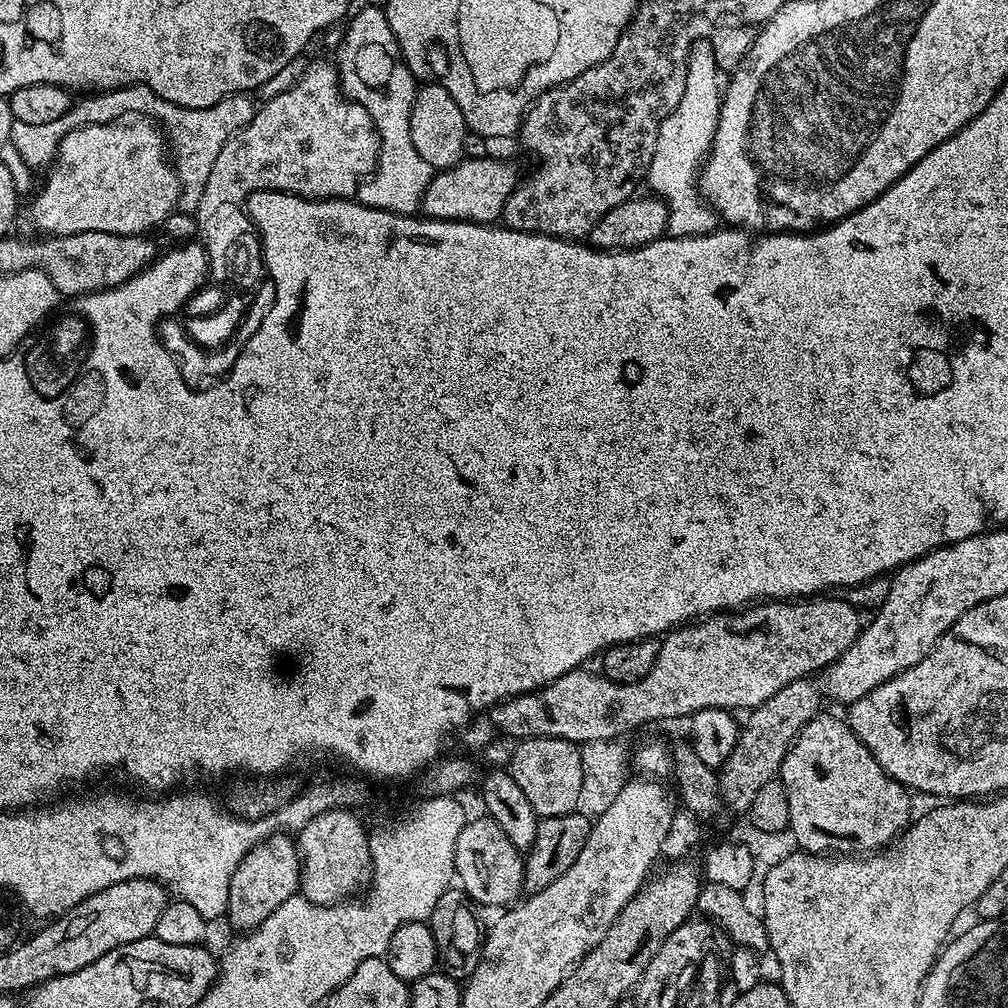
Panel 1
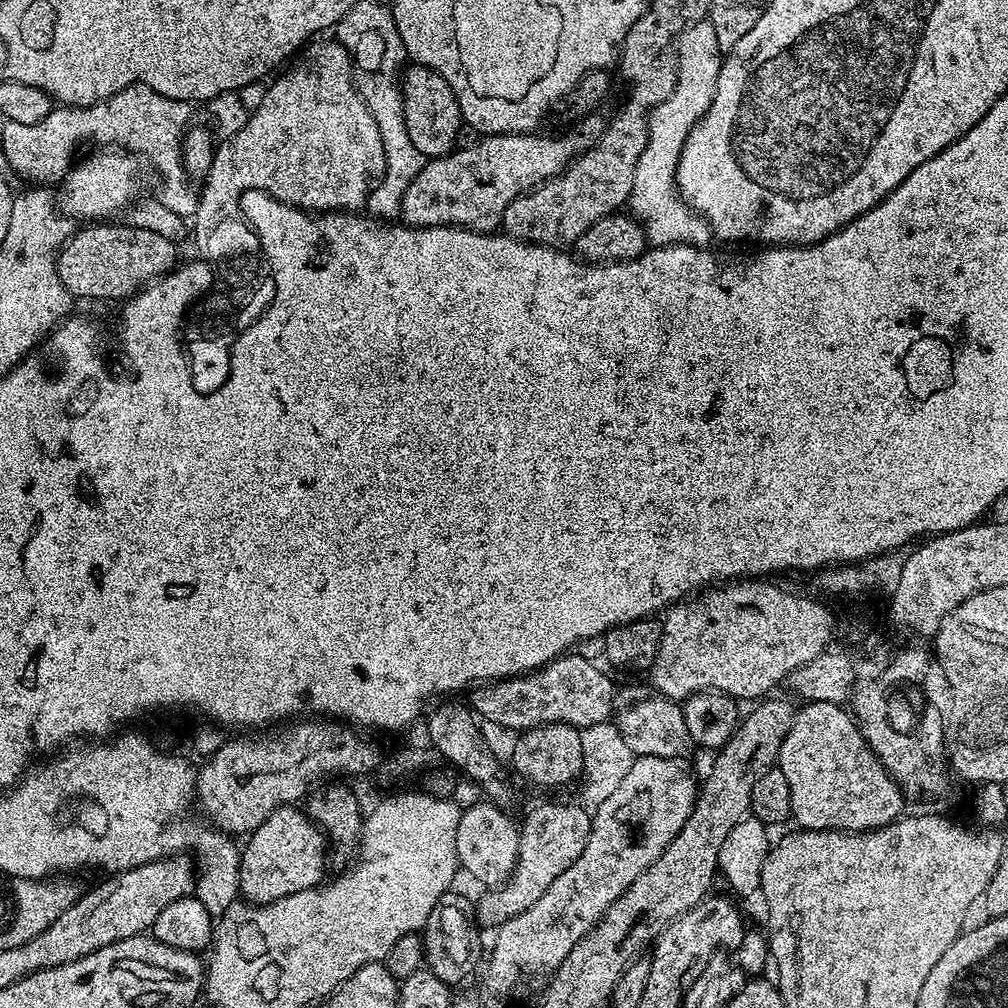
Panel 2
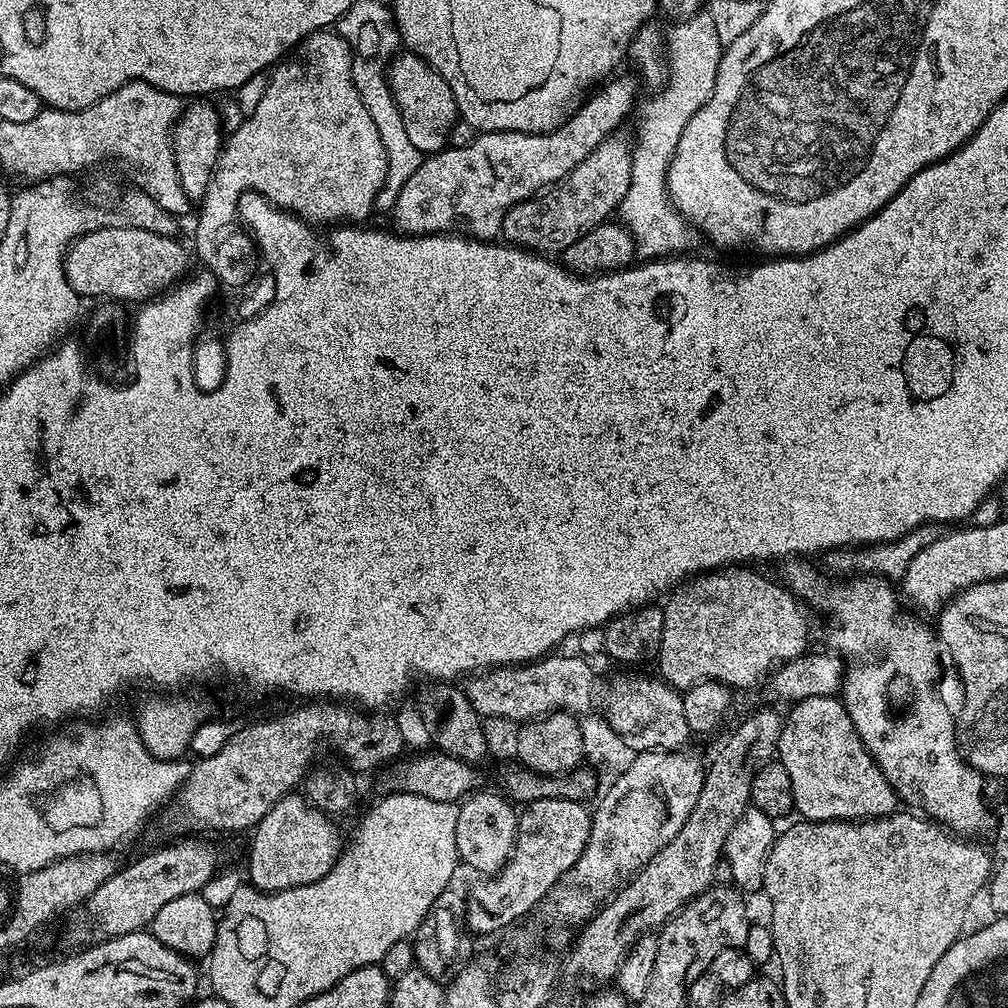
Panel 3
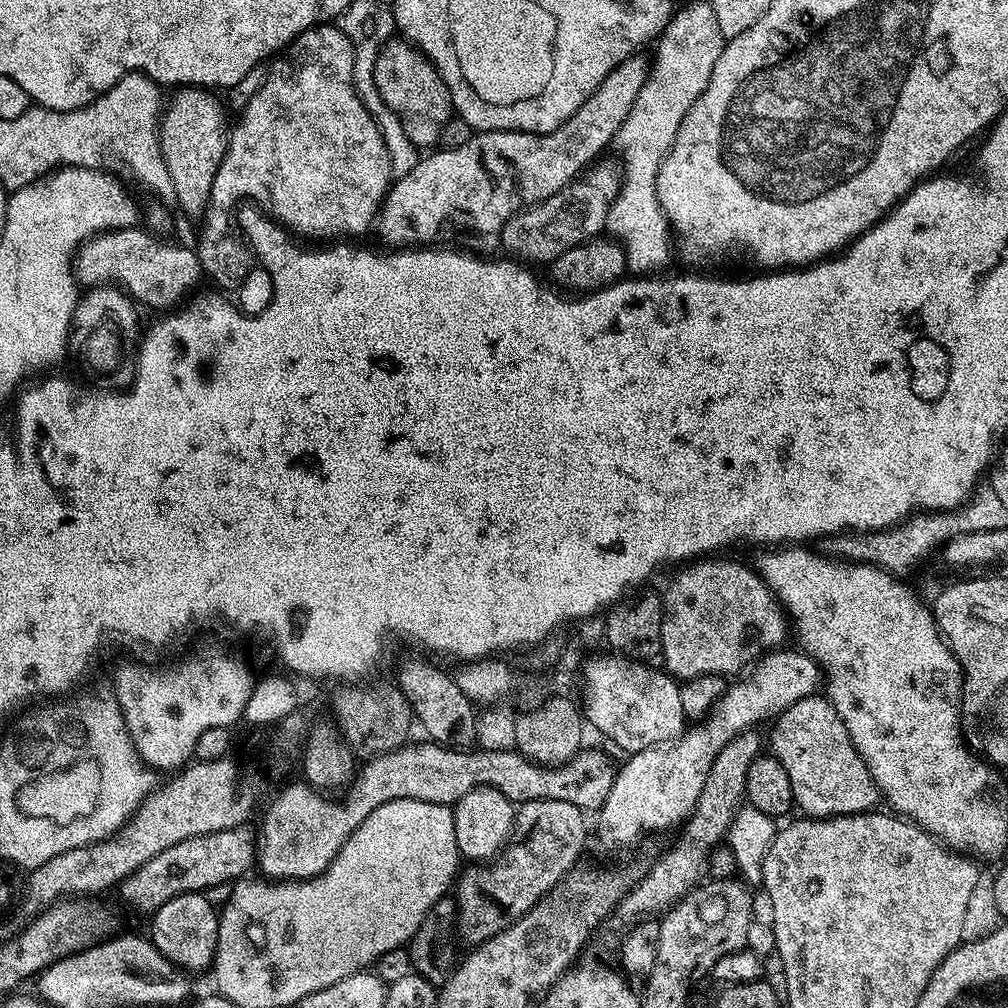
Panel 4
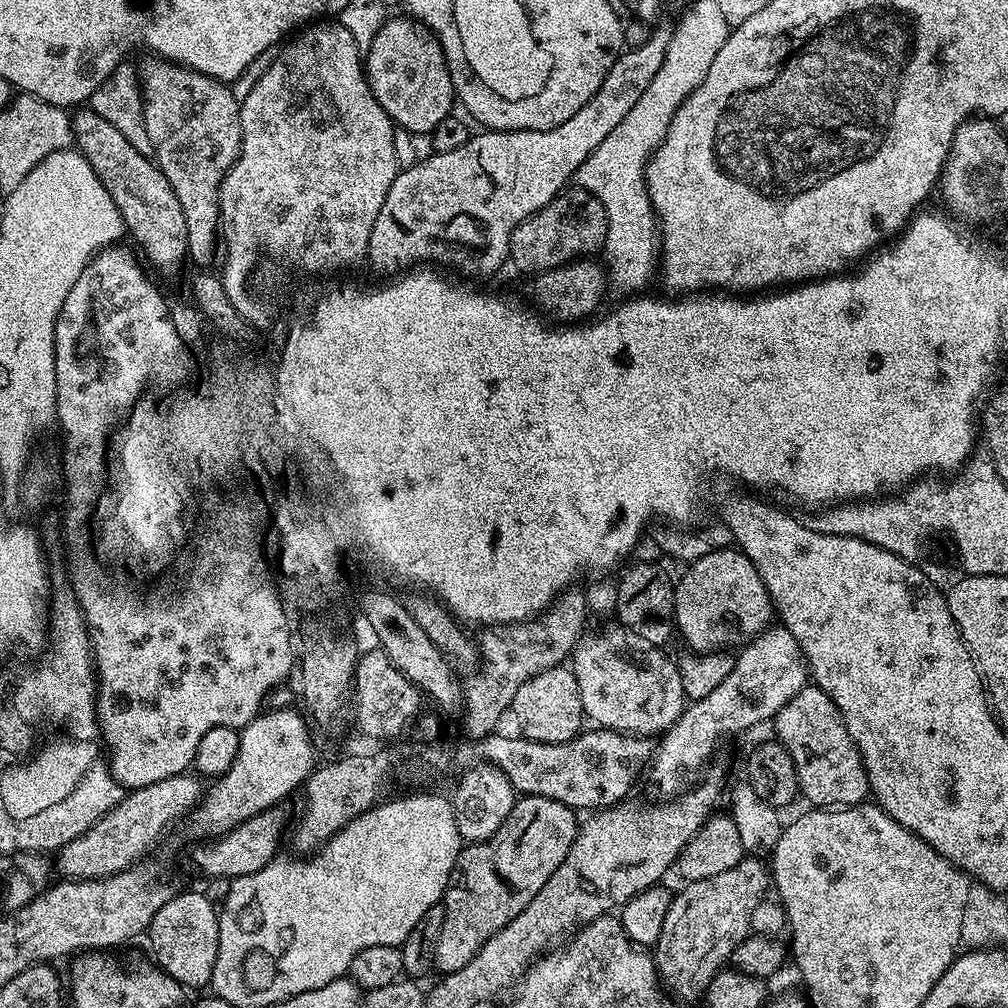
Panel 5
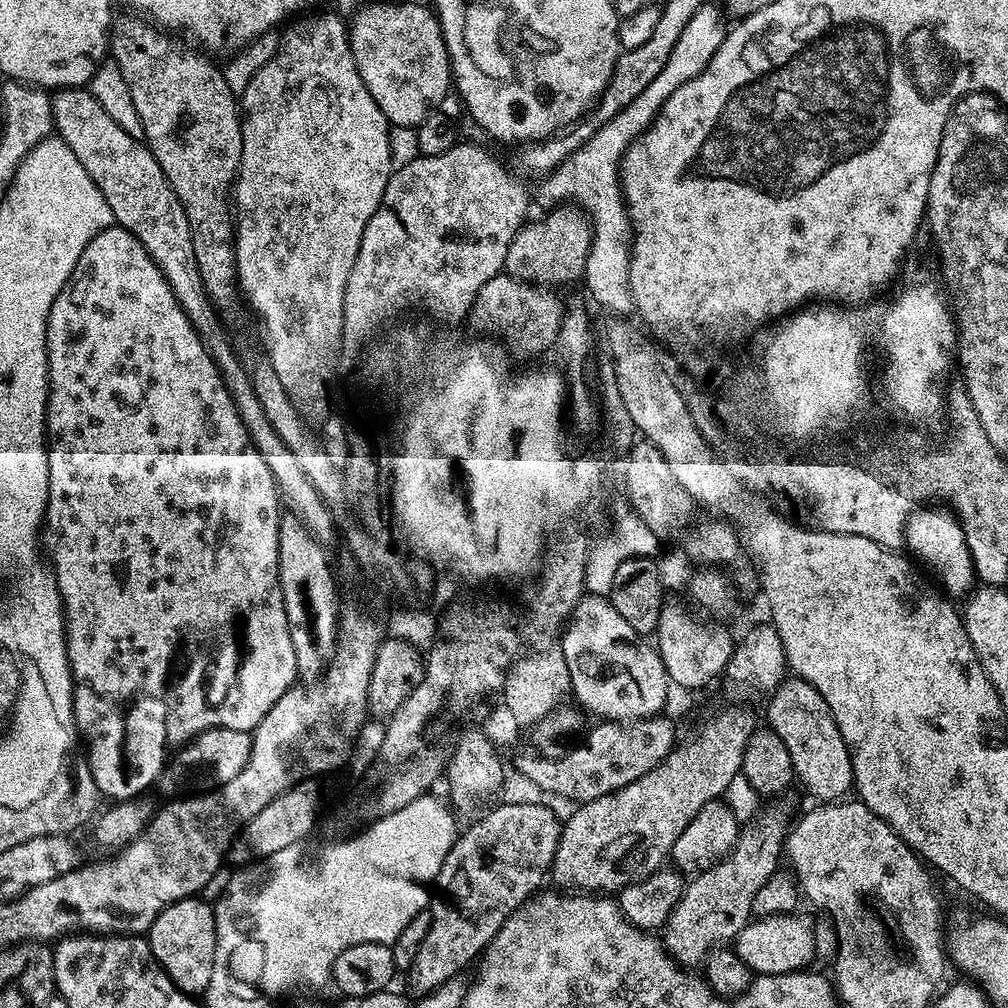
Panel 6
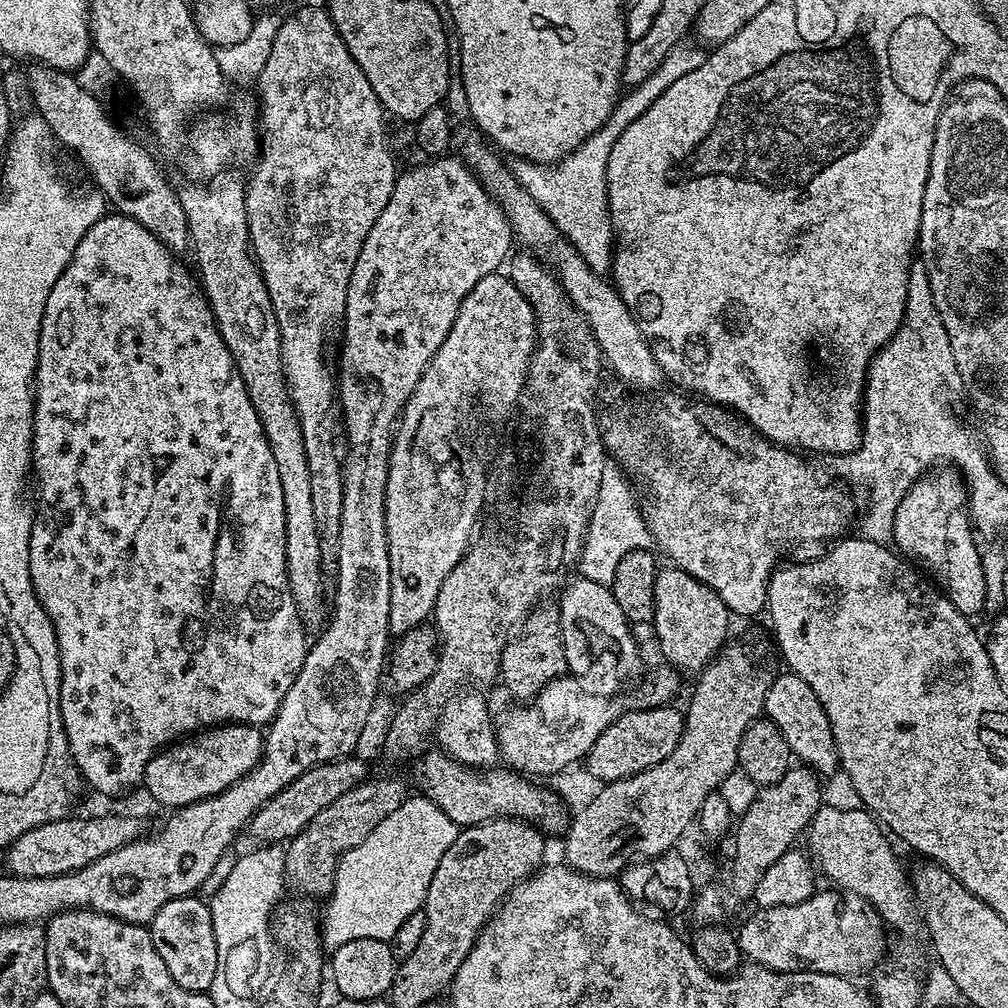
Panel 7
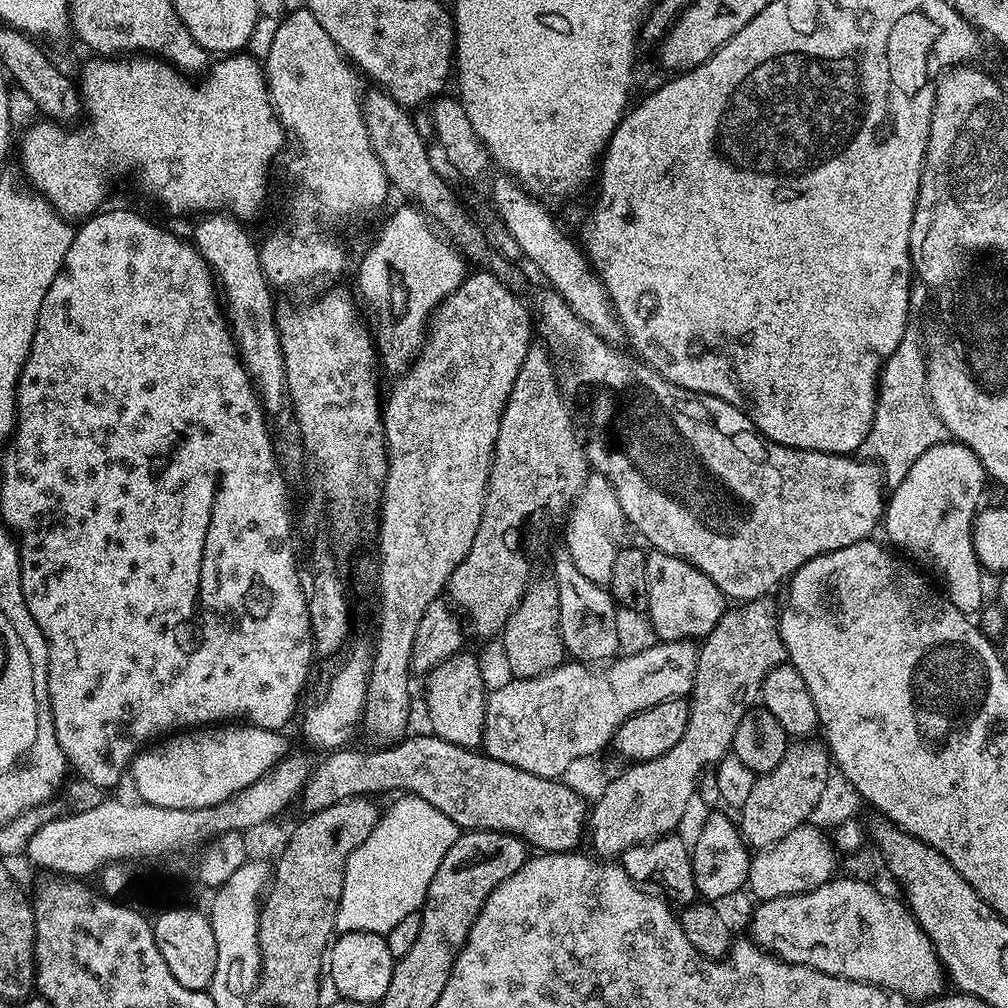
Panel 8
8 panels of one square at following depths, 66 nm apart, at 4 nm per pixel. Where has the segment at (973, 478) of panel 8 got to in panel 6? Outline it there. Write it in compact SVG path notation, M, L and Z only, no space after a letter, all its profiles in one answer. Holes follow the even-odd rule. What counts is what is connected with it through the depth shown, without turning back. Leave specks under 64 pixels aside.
M944 506L919 507L907 520L904 539L907 551L913 557L918 556L938 576L937 581L949 597L960 600L973 591L976 584L973 559L966 546L965 532L951 509Z

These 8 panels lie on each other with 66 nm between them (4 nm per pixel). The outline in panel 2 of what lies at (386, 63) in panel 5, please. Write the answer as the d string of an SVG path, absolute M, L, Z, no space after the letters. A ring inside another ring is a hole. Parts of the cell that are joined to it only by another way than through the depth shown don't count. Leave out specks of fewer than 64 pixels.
M412 62L403 69L400 93L404 103L406 130L410 133L410 142L418 146L418 150L425 158L447 156L456 147L455 135L458 134L462 117L454 90L450 90L446 78L442 78L434 70Z

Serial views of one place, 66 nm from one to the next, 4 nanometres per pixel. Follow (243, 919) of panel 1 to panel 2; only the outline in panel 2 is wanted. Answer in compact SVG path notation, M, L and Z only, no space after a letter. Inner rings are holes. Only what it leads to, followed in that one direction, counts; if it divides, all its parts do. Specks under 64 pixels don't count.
M296 806L274 810L258 830L247 837L240 853L239 895L250 904L269 904L278 898L317 887L325 879L326 837L307 811Z

